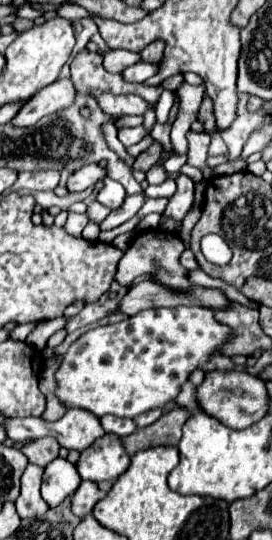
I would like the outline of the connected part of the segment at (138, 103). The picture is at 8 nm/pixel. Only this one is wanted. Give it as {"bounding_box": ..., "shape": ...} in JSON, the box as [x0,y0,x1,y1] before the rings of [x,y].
{"bounding_box":[95,92,151,116],"shape":[[[95,92],[95,100],[103,108],[103,112],[109,116],[123,116],[123,114],[141,114],[143,116],[151,108],[151,104],[147,100],[143,100],[141,96],[135,96],[135,94],[113,96],[113,94]]]}

